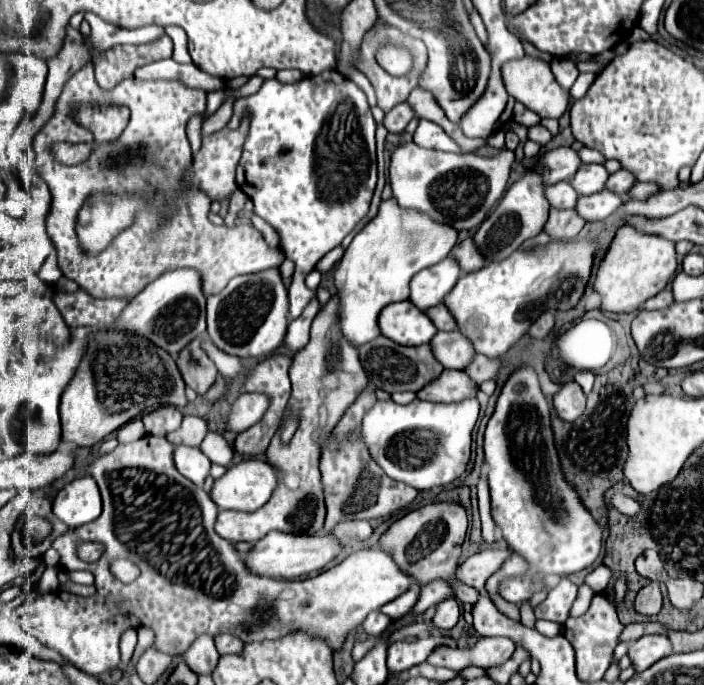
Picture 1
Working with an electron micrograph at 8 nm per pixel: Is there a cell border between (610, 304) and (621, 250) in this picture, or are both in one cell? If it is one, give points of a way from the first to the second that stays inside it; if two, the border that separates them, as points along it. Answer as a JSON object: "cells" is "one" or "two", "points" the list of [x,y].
{"cells":"one","points":[[615,277]]}

